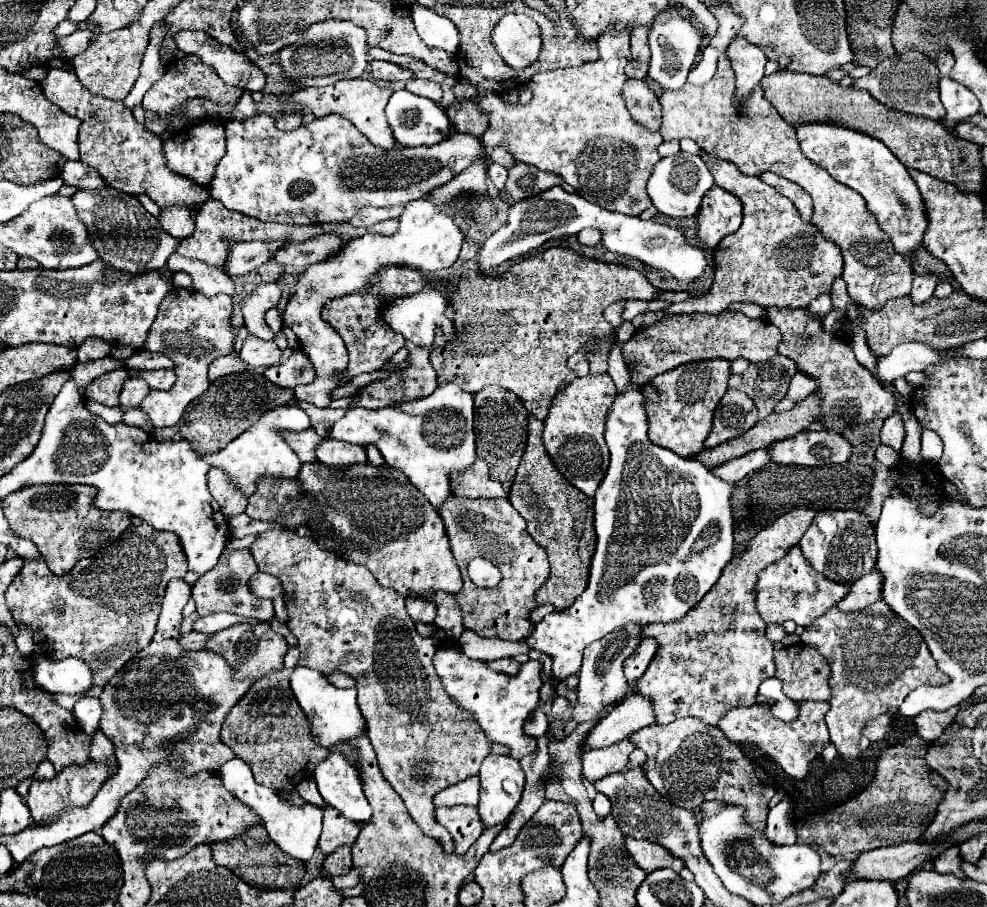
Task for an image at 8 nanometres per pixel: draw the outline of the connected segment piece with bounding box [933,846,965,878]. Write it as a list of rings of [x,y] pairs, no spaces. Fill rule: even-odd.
[[[951,846],[949,850],[945,850],[945,854],[939,854],[937,862],[933,862],[933,866],[941,874],[957,874],[959,878],[965,876],[961,872],[961,854],[959,854],[957,846]]]

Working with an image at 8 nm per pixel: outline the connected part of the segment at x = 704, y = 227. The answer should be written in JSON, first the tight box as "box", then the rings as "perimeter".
{"box":[697,186,743,248],"perimeter":[[[713,186],[701,200],[697,214],[697,240],[715,248],[725,236],[739,230],[743,220],[743,206],[737,196]]]}

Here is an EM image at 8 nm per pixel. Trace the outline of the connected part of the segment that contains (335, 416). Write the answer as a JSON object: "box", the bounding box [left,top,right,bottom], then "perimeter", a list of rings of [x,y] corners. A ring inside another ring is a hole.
{"box":[297,402,347,426],"perimeter":[[[297,402],[297,406],[301,406],[307,412],[307,416],[311,418],[311,426],[315,426],[317,422],[329,422],[329,424],[333,424],[333,422],[337,422],[347,412],[347,408],[339,408],[339,410],[317,408],[317,406],[309,404],[309,402]]]}

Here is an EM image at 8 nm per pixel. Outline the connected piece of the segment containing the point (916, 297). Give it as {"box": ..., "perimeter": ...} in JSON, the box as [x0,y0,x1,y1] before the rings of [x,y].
{"box":[911,276,937,304],"perimeter":[[[915,276],[913,278],[913,290],[911,290],[911,300],[915,304],[923,304],[933,296],[933,290],[937,286],[937,278],[933,276]]]}

